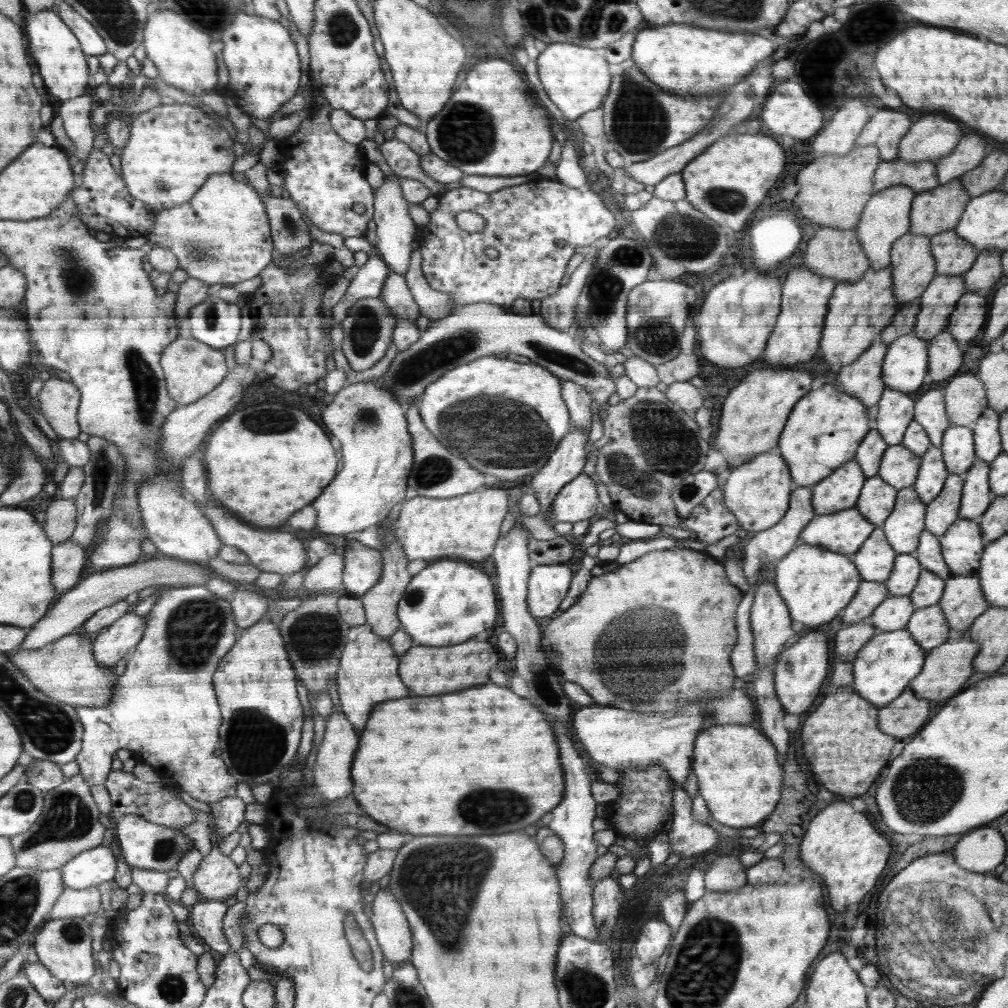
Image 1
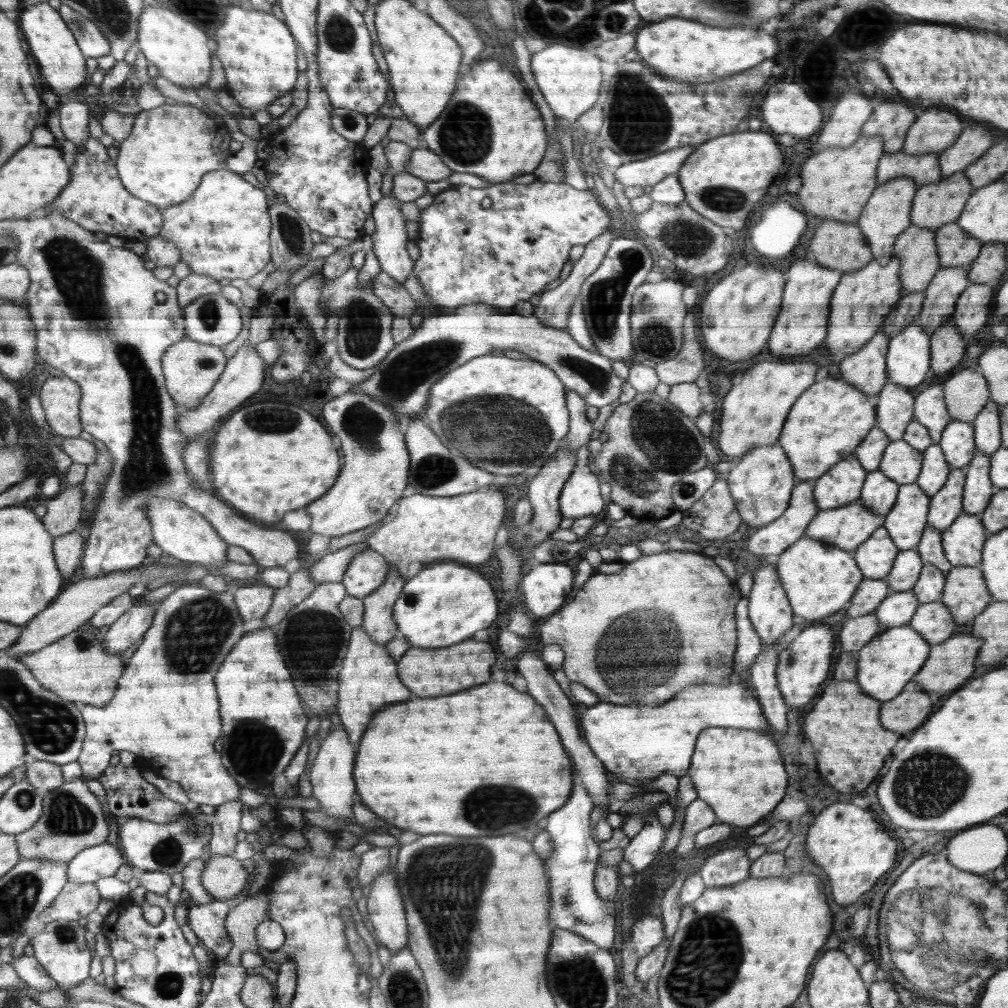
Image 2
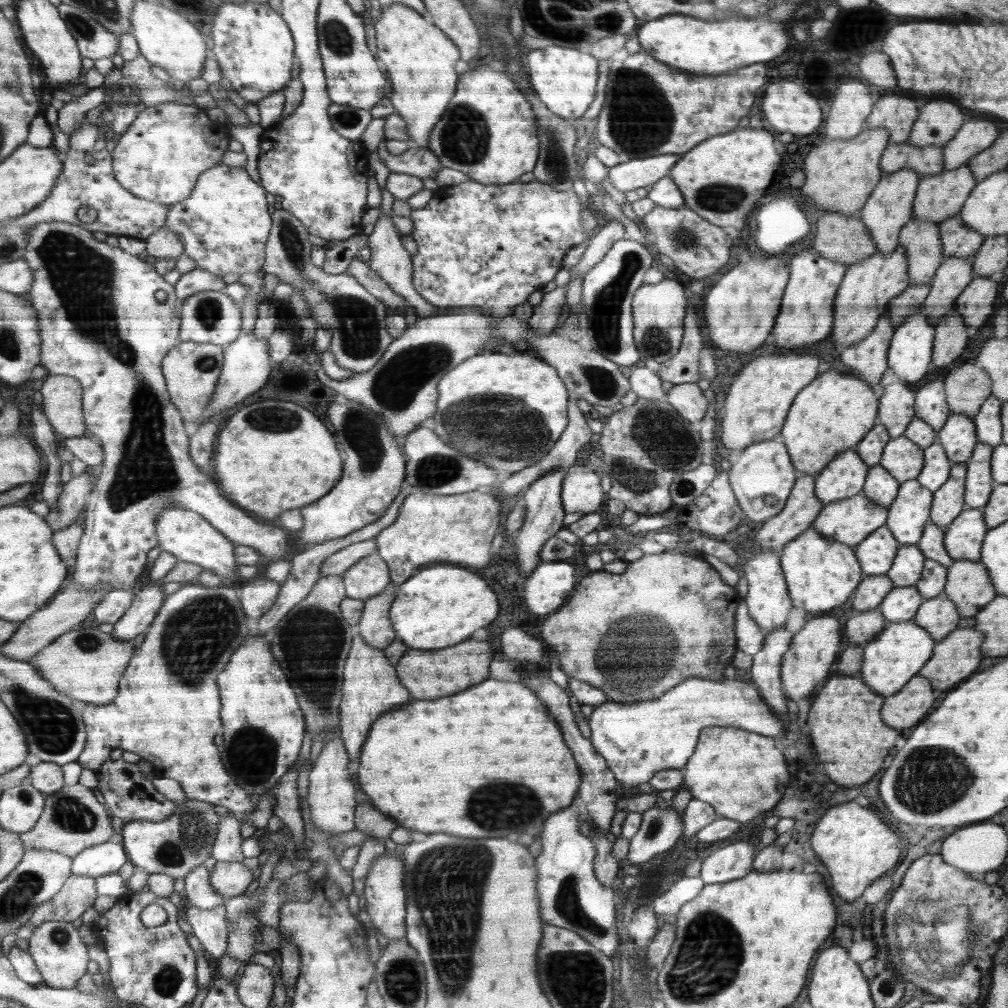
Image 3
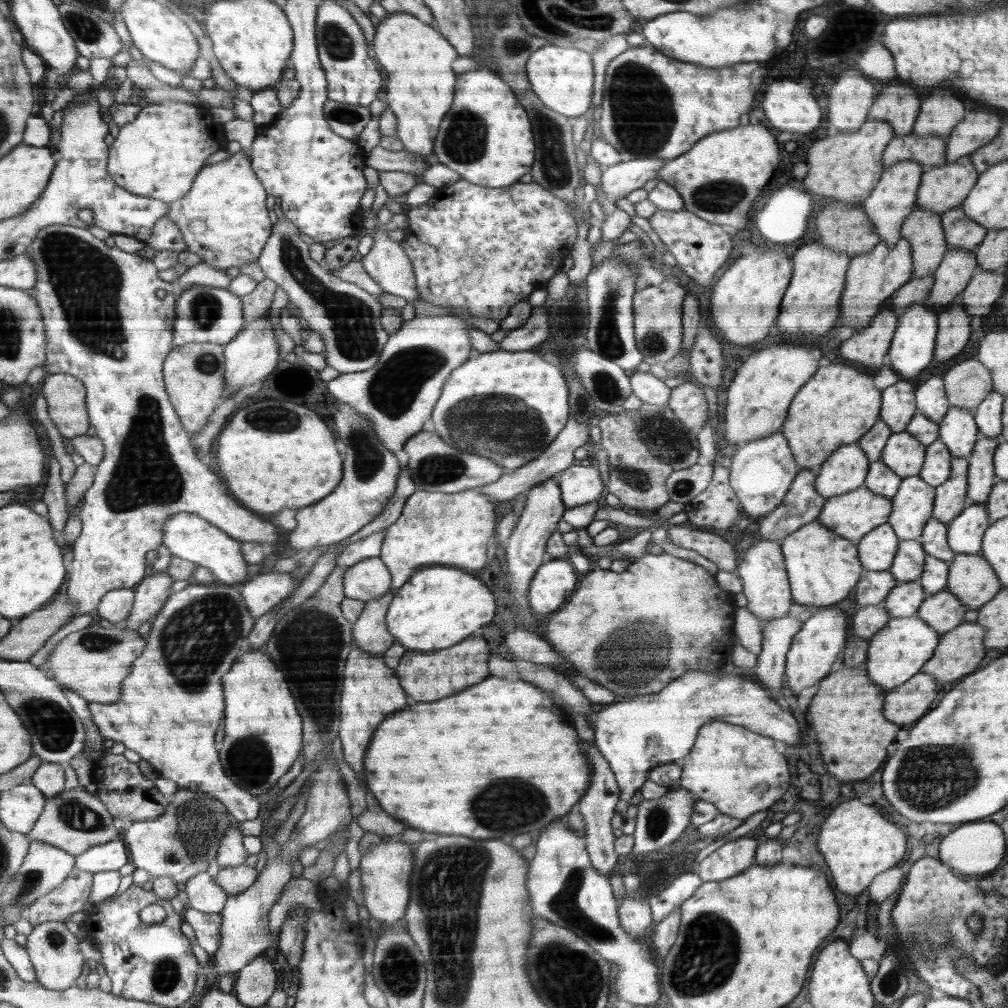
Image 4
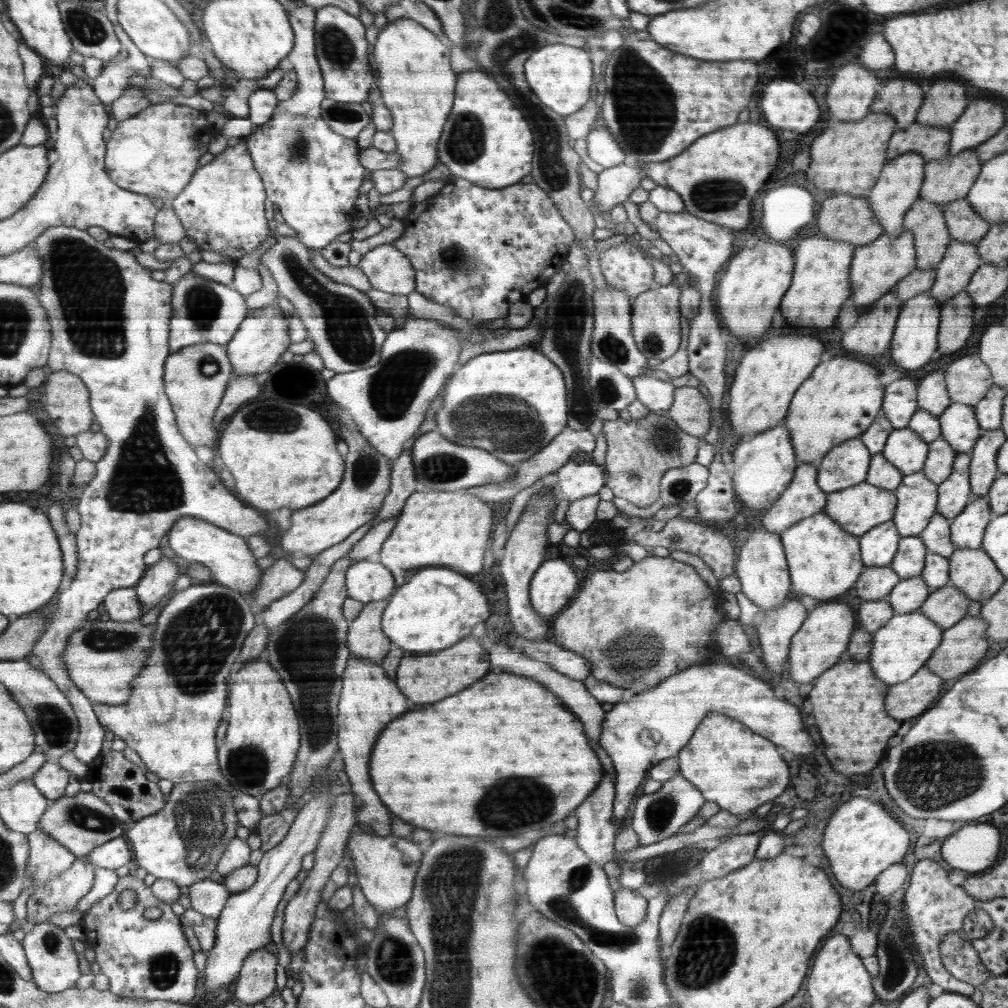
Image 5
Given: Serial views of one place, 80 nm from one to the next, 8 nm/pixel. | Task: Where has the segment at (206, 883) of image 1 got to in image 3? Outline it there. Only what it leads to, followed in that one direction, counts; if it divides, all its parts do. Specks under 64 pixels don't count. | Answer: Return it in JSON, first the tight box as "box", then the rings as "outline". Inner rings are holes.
{"box":[210,861,256,902],"outline":[[[217,861],[210,874],[210,887],[224,898],[224,902],[232,897],[244,894],[253,882],[256,872],[248,870],[242,861]]]}

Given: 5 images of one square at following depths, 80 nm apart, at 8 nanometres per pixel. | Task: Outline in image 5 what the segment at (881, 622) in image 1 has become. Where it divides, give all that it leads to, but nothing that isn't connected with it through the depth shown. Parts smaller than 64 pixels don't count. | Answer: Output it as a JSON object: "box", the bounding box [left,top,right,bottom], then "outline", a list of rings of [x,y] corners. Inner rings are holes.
{"box":[888,576,930,614],"outline":[[[922,576],[901,580],[888,594],[894,614],[918,611],[930,596],[930,588]]]}

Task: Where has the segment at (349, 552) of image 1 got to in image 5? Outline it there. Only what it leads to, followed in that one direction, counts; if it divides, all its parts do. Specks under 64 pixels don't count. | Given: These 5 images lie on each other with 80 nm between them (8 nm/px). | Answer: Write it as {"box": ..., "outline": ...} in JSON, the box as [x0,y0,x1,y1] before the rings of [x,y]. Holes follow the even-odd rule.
{"box":[346,559,398,604],"outline":[[[364,559],[350,566],[346,575],[346,587],[348,598],[366,604],[388,599],[398,584],[391,570],[381,562]]]}

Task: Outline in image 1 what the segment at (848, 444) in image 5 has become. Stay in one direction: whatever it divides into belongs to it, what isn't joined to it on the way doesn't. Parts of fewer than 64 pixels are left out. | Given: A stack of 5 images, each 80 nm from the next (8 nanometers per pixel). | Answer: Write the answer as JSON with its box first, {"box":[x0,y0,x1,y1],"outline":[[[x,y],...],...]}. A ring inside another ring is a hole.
{"box":[813,461,867,516],"outline":[[[856,461],[842,465],[832,475],[813,485],[816,516],[852,508],[861,496],[867,476]]]}

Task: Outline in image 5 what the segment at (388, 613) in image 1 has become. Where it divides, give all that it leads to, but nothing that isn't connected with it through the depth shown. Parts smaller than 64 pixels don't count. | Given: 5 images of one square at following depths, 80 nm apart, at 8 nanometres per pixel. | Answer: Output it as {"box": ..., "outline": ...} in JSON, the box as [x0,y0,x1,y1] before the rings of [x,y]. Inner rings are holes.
{"box":[348,598,392,664],"outline":[[[389,598],[366,603],[360,614],[349,623],[348,647],[352,656],[381,664],[390,652],[392,641],[382,628],[382,615]]]}

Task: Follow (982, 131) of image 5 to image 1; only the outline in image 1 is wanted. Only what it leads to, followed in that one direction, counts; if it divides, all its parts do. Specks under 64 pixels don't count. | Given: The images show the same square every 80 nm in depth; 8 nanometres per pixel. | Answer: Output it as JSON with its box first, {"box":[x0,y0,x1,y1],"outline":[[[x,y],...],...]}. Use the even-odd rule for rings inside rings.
{"box":[935,132,988,186],"outline":[[[968,132],[963,136],[948,156],[943,156],[935,163],[939,184],[944,186],[966,172],[973,171],[985,159],[986,146],[988,142],[978,134]]]}

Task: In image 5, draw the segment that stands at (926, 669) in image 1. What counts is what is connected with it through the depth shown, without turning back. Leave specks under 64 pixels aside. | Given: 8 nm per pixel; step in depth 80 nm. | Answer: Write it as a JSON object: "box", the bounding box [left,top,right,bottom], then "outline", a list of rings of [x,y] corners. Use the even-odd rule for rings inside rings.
{"box":[925,616,988,680],"outline":[[[966,616],[960,623],[944,630],[940,646],[925,667],[932,669],[942,680],[966,674],[988,652],[988,628],[988,621],[982,617]]]}

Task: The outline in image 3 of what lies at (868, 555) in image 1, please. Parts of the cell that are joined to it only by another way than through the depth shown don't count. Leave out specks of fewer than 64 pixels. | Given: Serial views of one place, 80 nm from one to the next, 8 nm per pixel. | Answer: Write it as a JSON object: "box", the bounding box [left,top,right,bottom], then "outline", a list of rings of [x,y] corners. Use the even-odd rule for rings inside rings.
{"box":[856,527,900,576],"outline":[[[881,527],[856,547],[857,559],[867,576],[885,575],[894,562],[900,544],[887,527]]]}

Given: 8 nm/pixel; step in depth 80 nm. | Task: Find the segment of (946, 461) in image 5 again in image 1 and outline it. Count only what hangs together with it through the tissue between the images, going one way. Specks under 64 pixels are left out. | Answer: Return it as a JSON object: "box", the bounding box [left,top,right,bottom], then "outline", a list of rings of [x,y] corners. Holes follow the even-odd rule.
{"box":[913,446,949,505],"outline":[[[931,446],[922,457],[920,474],[913,487],[917,489],[921,500],[928,505],[944,488],[948,475],[949,469],[945,465],[941,448]]]}

